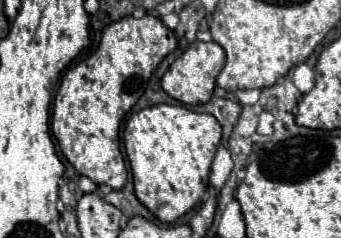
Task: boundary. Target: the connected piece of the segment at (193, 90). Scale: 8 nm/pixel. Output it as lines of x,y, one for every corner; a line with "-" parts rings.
196,40
192,42
192,46
188,46
188,50
176,58
170,68
166,70
166,74
162,76
162,88
166,94
170,94
172,98
176,98
178,102
186,104
186,106
196,106
196,104
204,104
212,98
212,90
216,84
216,76
220,74
222,66
224,66
224,50
220,44
216,44
214,40
210,42
202,42

